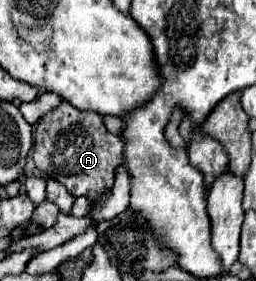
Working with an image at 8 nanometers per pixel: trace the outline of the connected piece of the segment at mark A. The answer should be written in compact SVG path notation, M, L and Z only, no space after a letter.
M68 101L42 115L34 133L34 163L36 167L60 181L76 197L84 195L94 201L106 187L114 185L114 169L124 161L126 143L108 133L104 121L94 111L78 111Z

